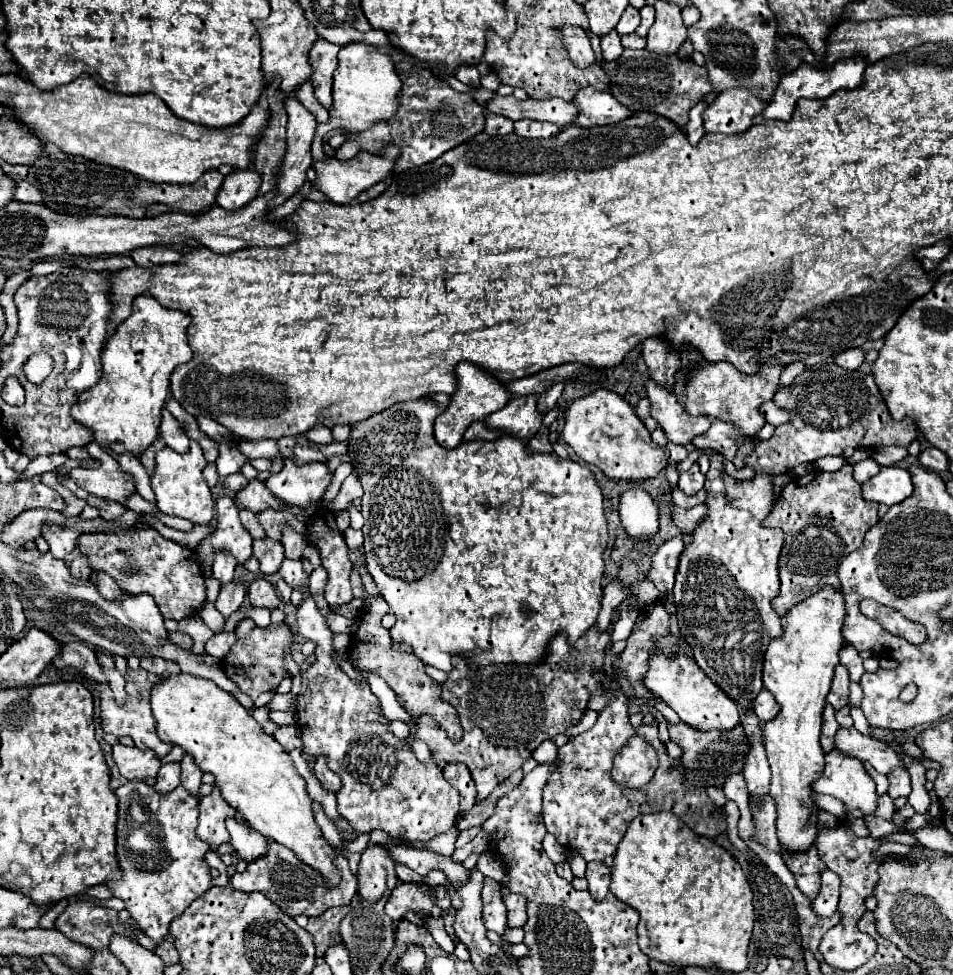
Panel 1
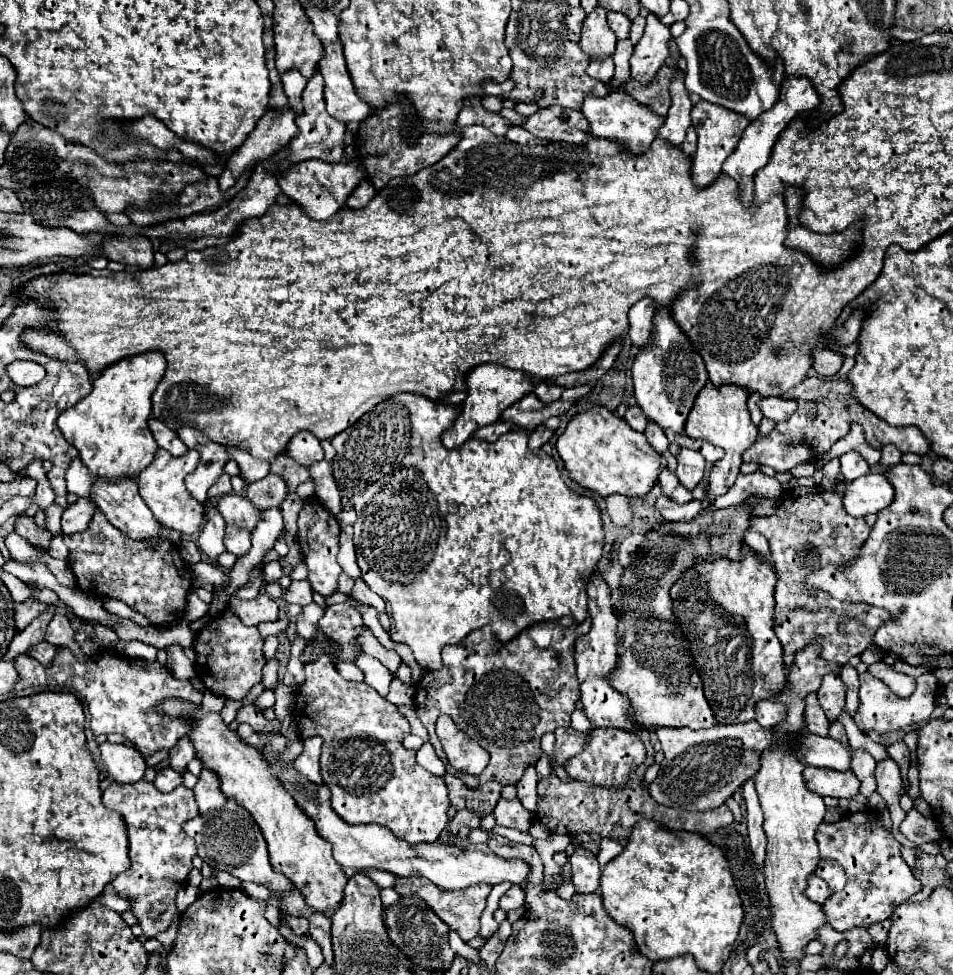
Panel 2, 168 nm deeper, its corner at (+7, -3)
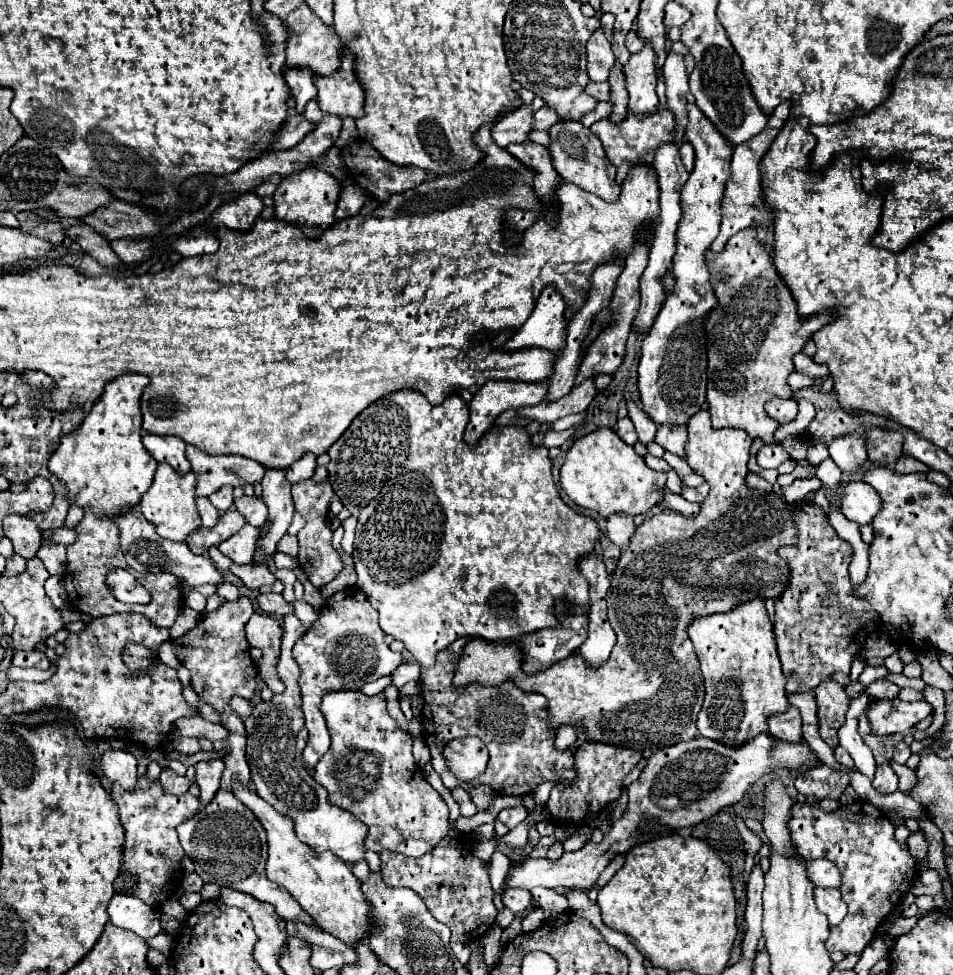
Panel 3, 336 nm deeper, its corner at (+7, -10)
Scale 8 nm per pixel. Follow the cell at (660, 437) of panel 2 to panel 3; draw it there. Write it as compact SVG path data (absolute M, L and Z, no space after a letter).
M626 401L626 407L628 407L628 417L632 419L634 427L636 427L636 433L638 433L638 439L642 443L650 443L656 435L656 425L650 421L650 417L634 403L634 401Z

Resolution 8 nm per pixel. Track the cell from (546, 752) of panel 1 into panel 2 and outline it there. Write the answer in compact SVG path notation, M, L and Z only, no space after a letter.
M530 764L526 774L520 778L520 782L516 784L518 788L518 798L520 802L534 814L536 810L536 782L538 782L538 774L536 774L536 764Z

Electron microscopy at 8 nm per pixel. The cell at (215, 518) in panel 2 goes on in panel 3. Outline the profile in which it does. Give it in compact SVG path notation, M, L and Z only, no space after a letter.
M198 497L196 503L198 503L198 513L202 517L202 527L214 527L220 519L220 511L210 503L208 497Z

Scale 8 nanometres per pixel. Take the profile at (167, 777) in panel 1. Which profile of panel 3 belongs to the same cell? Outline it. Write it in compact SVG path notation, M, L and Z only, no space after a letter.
M164 769L162 773L160 773L160 783L162 783L162 787L168 791L168 793L172 793L172 795L182 795L182 793L186 793L188 789L190 789L190 779L188 777L180 777L180 775L176 775L174 771L170 771L170 769Z

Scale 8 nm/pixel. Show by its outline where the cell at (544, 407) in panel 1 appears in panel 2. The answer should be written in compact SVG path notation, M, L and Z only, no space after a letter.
M548 380L548 382L540 382L540 384L536 386L536 390L534 390L534 394L538 396L538 400L540 400L542 404L550 404L550 402L554 402L554 400L560 400L562 392L564 392L564 388L554 386L550 380Z

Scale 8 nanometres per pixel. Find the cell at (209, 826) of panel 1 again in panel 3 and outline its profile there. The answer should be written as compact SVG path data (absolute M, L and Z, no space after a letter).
M222 759L200 761L194 765L194 769L196 769L196 783L200 787L200 801L202 801L202 805L208 805L212 801L214 793L220 789L224 761Z

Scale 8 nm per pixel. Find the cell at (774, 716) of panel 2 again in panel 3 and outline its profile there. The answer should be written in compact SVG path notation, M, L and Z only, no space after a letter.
M790 707L786 713L770 717L768 725L770 733L774 737L782 737L782 741L802 741L802 719L794 707Z

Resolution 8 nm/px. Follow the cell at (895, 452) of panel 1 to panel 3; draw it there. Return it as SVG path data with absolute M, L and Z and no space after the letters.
M904 455L904 457L900 457L900 459L896 461L894 471L896 471L896 473L928 473L930 467L924 465L924 463L920 463L920 461L916 461L914 457Z

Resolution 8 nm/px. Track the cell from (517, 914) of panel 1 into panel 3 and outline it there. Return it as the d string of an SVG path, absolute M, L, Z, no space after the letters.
M506 889L502 893L502 903L514 911L514 913L520 913L524 911L530 903L532 903L532 895L528 889Z

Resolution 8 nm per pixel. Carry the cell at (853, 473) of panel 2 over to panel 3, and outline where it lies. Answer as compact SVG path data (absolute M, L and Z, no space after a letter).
M848 433L848 435L836 437L828 445L828 451L830 451L830 457L836 461L836 465L848 475L860 471L860 467L868 459L866 441L858 433Z

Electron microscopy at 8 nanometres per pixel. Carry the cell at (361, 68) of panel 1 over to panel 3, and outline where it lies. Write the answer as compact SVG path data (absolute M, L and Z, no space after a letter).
M344 51L342 65L336 73L324 77L314 75L314 85L318 89L318 105L324 113L338 117L364 117L362 109L362 85L358 85L358 77L354 77L354 55Z

